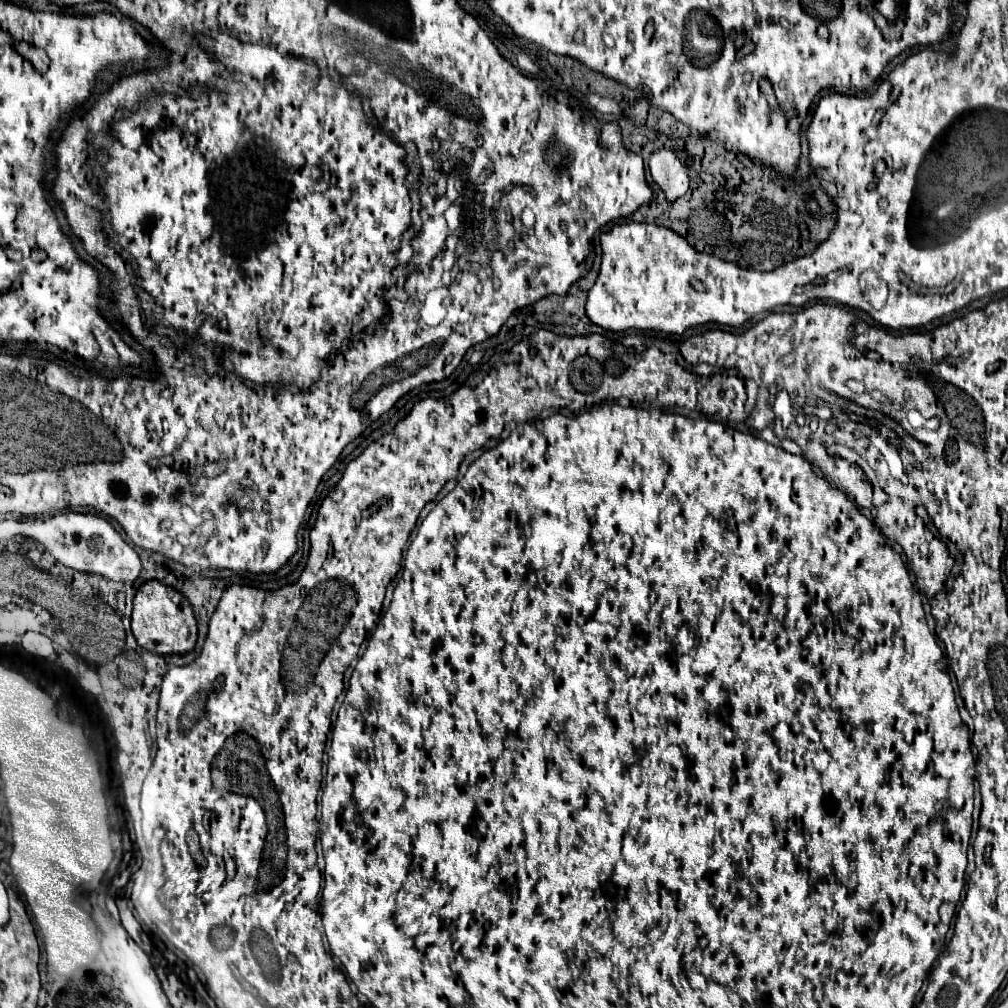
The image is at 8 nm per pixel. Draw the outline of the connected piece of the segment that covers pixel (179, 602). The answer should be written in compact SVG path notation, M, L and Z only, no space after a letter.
M155 579L141 583L135 593L131 629L137 643L157 655L189 653L197 641L197 621L189 599L173 587L167 587Z

